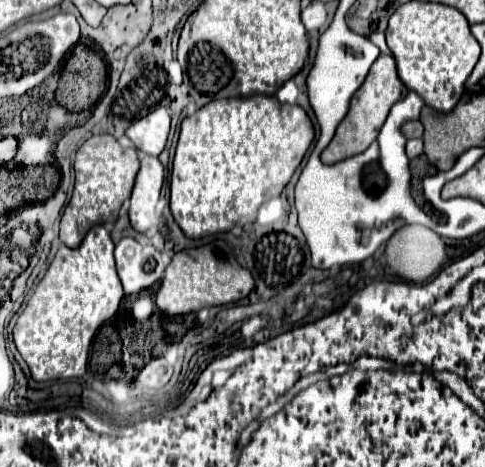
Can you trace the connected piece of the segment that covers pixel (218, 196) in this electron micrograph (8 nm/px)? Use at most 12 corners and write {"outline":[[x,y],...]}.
{"outline":[[298,104],[182,120],[170,212],[188,238],[256,220],[314,140]]}

